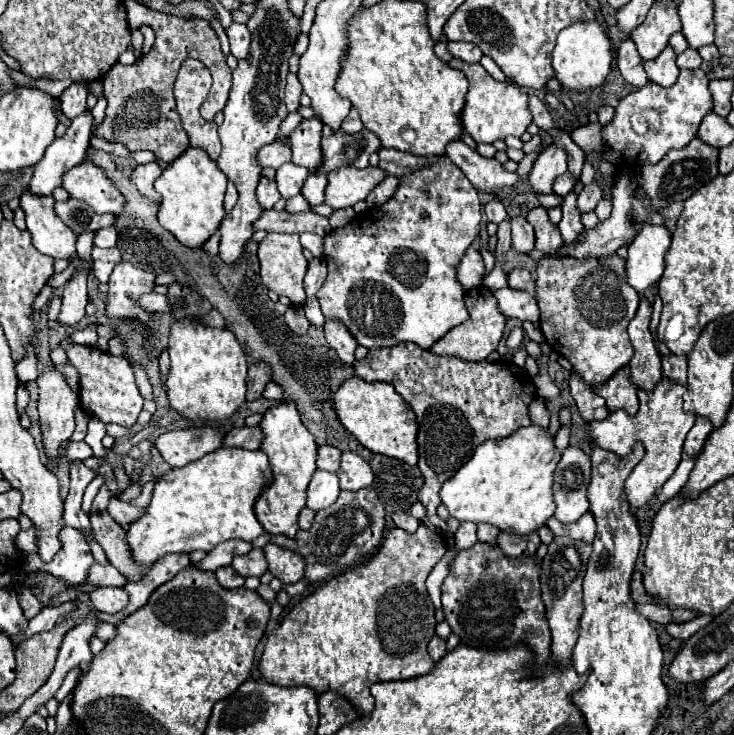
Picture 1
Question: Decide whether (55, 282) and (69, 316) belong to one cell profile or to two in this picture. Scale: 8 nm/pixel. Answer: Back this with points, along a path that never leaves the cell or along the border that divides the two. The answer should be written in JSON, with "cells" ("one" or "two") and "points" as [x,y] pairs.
{"cells":"two","points":[[60,291],[72,279],[72,276],[74,275],[74,272],[77,269]]}

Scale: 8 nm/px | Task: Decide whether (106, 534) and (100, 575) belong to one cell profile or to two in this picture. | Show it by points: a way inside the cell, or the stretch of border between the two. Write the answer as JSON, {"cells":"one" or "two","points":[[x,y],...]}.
{"cells":"two","points":[[109,563],[113,564],[125,577],[128,578],[128,580]]}

